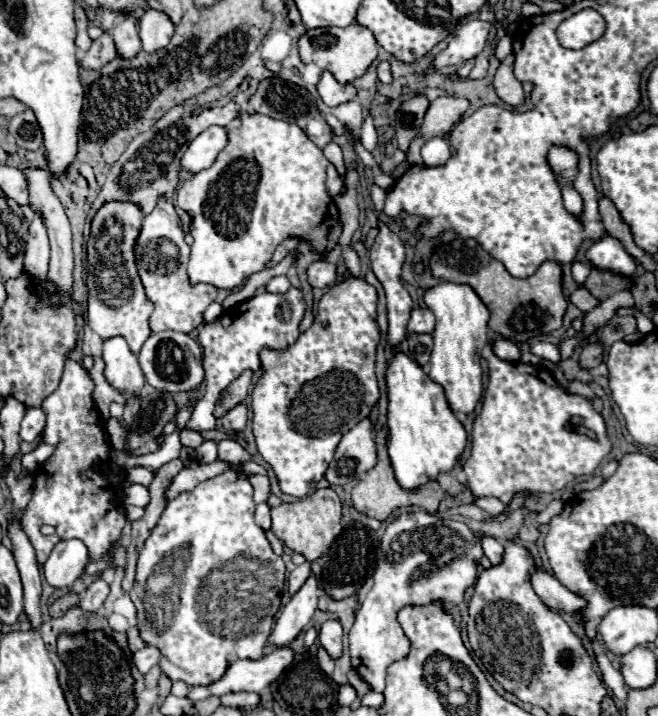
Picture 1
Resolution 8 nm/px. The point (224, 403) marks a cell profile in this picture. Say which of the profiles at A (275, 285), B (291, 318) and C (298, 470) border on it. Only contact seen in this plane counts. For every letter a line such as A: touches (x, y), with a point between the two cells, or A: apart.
A: apart
B: touches (227, 386)
C: touches (251, 389)

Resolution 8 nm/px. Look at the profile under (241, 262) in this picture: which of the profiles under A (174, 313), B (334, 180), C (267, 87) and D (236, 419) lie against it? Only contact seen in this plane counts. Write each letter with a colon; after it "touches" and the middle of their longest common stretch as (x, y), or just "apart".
A: touches (188, 278)
B: touches (325, 182)
C: touches (287, 122)
D: apart

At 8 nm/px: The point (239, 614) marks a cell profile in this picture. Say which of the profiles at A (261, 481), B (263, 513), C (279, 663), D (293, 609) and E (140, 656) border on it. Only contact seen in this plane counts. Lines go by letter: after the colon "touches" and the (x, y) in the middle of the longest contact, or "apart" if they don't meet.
A: touches (251, 486)
B: touches (254, 519)
C: touches (227, 669)
D: touches (272, 628)
E: touches (156, 649)

